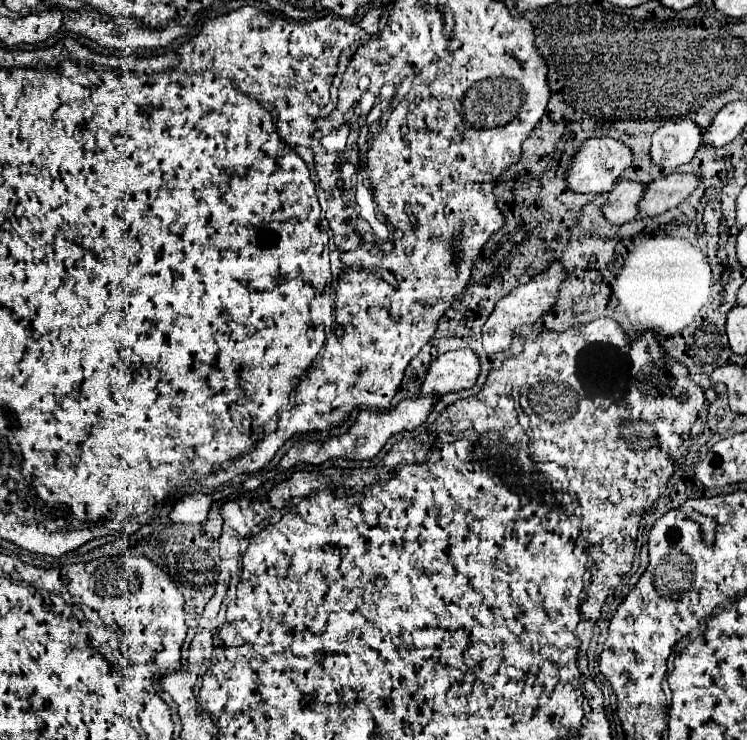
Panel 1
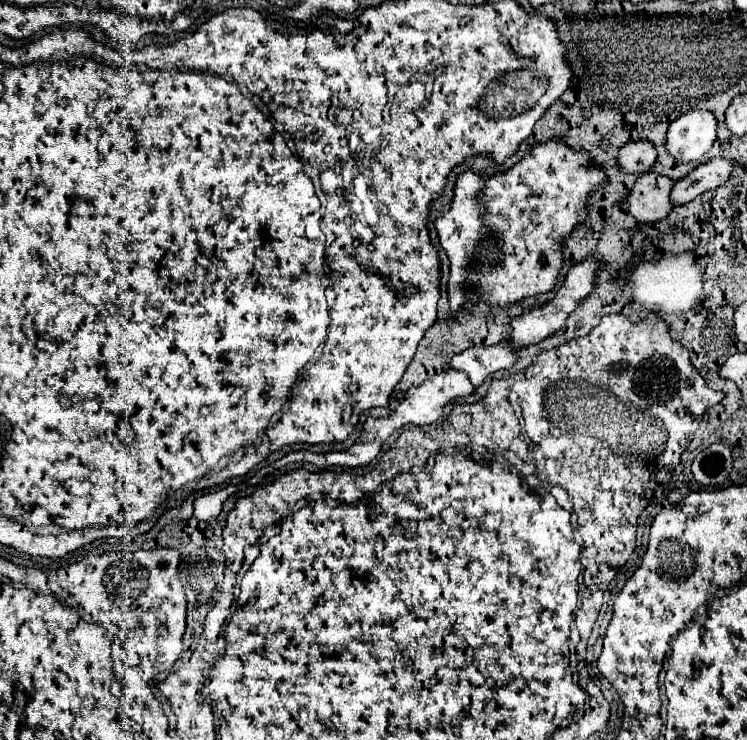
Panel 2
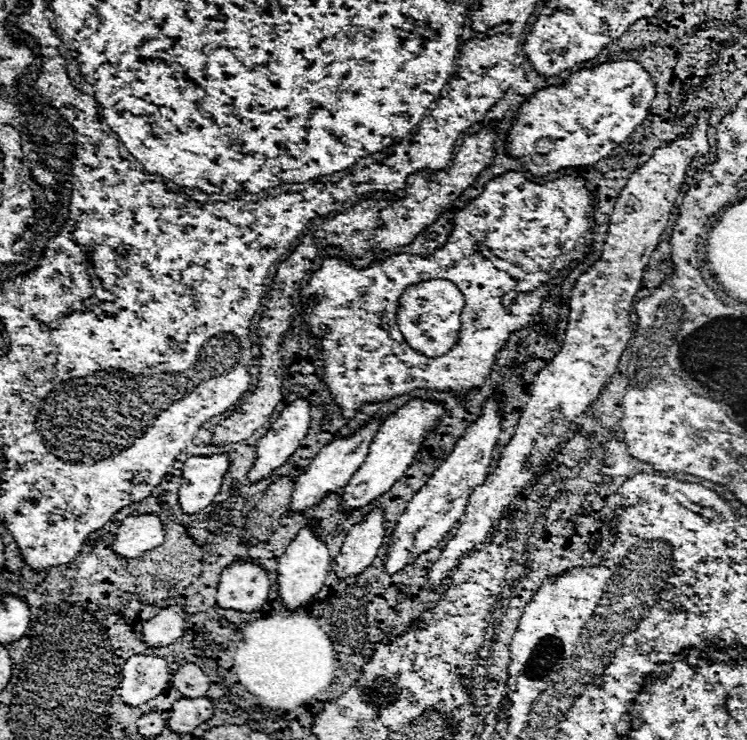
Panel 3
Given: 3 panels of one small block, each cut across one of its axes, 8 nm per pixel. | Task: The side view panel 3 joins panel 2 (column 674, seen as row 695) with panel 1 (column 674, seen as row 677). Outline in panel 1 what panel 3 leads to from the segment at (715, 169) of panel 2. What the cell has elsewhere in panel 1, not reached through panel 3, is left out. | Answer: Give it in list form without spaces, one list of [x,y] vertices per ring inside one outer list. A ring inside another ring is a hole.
[[[668,174],[646,184],[646,190],[640,198],[640,218],[658,216],[670,208],[676,208],[684,202],[692,190],[698,186],[694,174]]]

